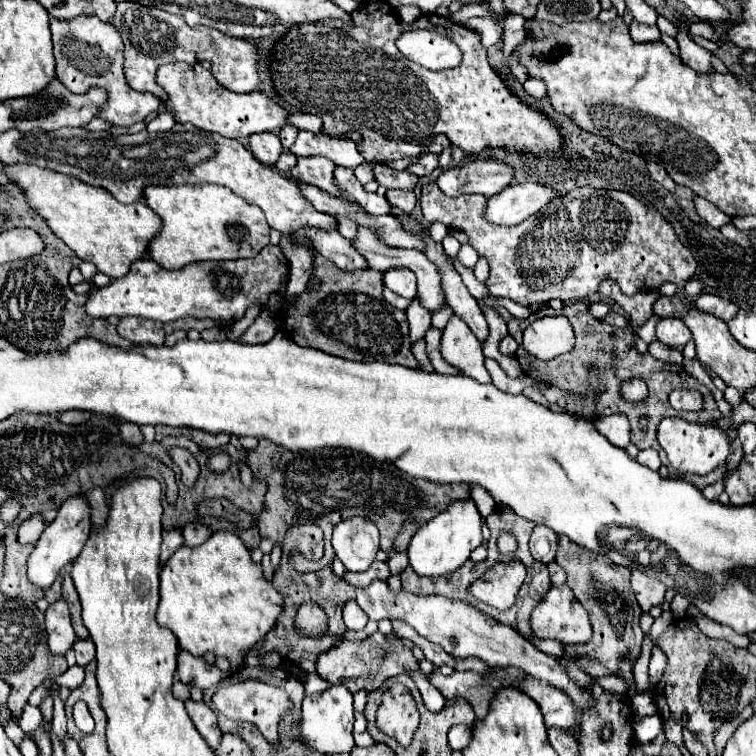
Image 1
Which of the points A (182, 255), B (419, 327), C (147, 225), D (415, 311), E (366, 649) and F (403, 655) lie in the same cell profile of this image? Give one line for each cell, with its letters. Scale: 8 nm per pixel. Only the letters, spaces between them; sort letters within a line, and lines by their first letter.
A
B D
C
E F

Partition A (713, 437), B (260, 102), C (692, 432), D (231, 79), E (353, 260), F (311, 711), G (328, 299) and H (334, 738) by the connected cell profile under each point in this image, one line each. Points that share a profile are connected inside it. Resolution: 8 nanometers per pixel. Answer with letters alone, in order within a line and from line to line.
A C
B
D
E
F H
G

